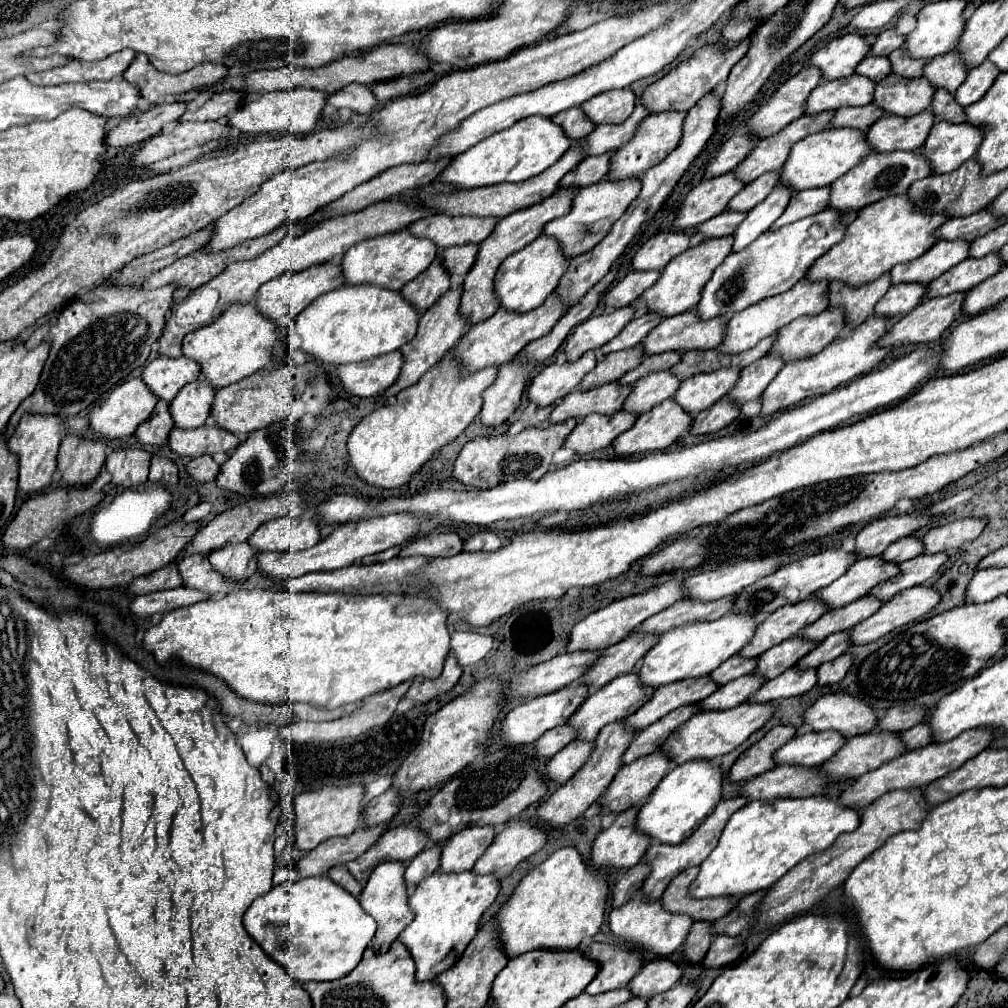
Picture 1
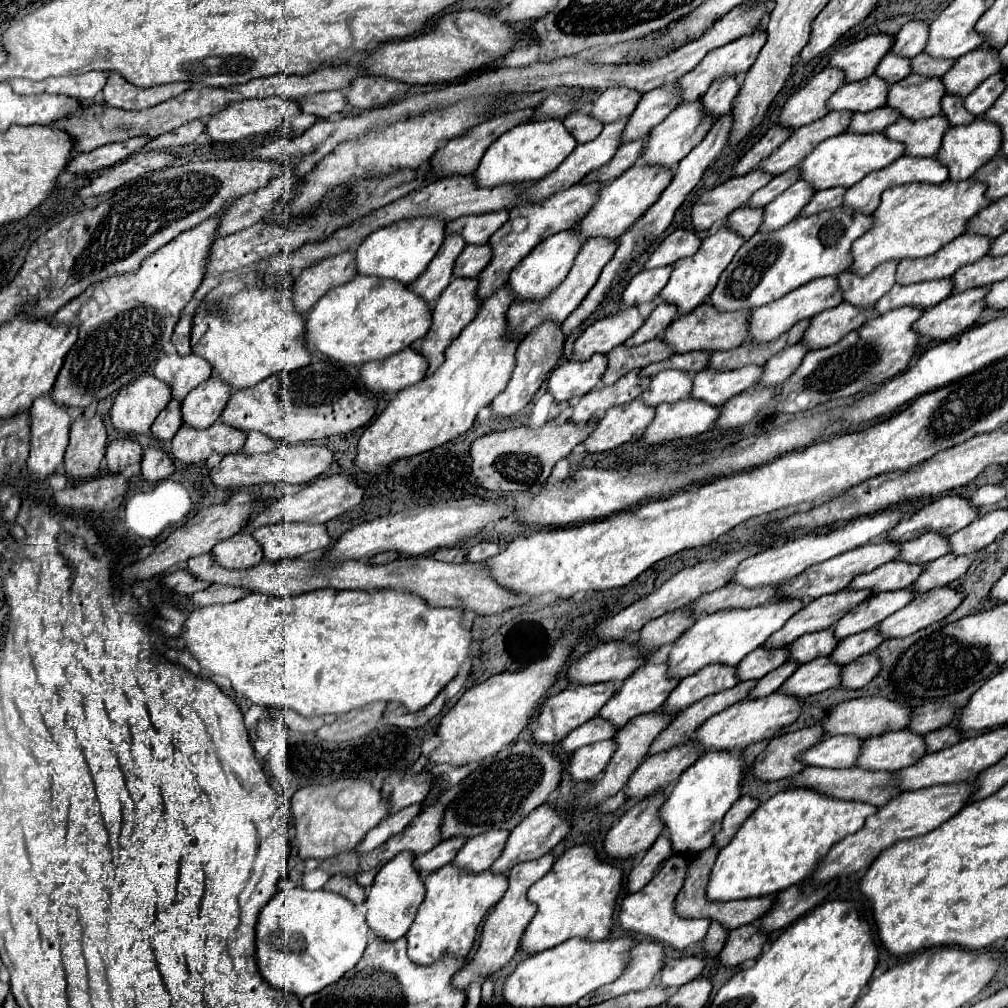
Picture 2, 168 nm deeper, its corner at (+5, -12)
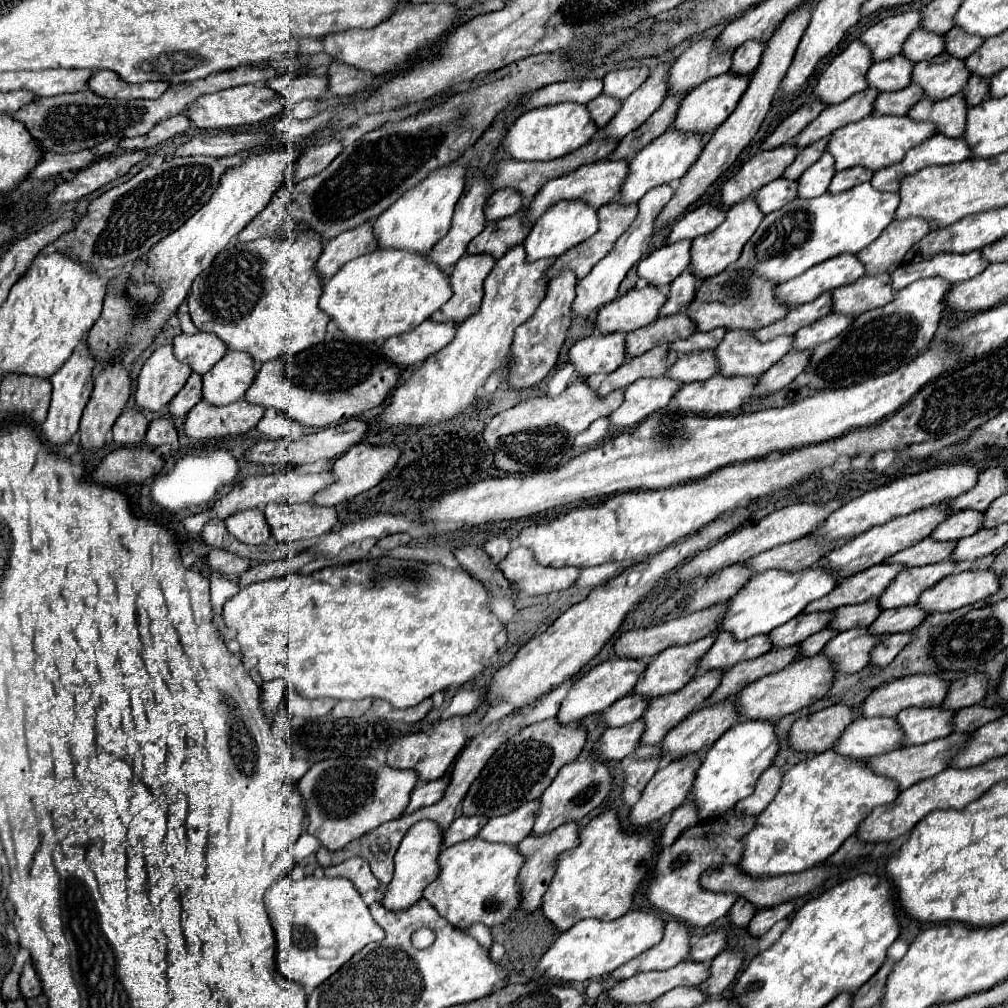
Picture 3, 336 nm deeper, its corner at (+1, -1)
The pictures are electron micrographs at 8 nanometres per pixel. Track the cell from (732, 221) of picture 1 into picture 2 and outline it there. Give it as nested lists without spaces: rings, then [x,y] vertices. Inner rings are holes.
[[[745,206],[745,208],[739,208],[739,210],[731,212],[727,216],[725,226],[729,230],[737,232],[739,236],[743,236],[745,240],[749,240],[755,234],[755,230],[759,228],[761,216],[763,216],[763,208],[749,208],[749,206]]]

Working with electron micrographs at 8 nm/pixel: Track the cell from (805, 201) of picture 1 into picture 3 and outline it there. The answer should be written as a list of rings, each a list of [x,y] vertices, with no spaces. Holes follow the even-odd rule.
[[[845,169],[833,177],[829,191],[841,193],[841,191],[847,191],[847,189],[863,183],[863,181],[871,181],[871,177],[873,177],[873,171],[869,171],[869,169]]]

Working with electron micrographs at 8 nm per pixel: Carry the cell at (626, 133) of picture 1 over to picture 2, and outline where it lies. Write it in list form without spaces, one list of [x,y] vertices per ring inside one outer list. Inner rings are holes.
[[[673,86],[645,92],[635,112],[629,116],[629,122],[621,134],[621,144],[645,138],[649,130],[659,122],[663,122],[663,118],[667,118],[677,104],[679,104],[679,92],[675,92]]]

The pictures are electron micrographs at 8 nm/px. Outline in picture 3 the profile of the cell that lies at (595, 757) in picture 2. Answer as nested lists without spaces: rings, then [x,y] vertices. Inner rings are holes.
[[[633,721],[629,725],[623,725],[623,727],[609,727],[603,737],[601,737],[601,743],[599,743],[599,757],[603,757],[605,761],[611,761],[611,759],[617,759],[621,761],[623,757],[635,753],[641,745],[641,735],[643,735],[643,721]]]

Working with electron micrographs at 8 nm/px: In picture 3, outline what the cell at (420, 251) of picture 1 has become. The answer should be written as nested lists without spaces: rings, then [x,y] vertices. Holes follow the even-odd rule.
[[[455,161],[455,165],[447,165],[447,169],[437,169],[431,173],[431,177],[425,177],[415,189],[409,189],[387,209],[381,213],[381,217],[375,221],[375,239],[379,241],[379,247],[395,247],[395,249],[411,249],[419,253],[431,251],[431,247],[447,235],[451,227],[451,215],[455,209],[455,203],[459,201],[463,189],[465,189],[465,175],[467,169],[461,161]]]

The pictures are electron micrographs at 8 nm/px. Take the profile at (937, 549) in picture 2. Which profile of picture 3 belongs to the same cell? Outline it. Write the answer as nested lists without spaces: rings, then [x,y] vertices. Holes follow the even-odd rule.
[[[957,511],[947,521],[943,521],[935,531],[933,539],[937,541],[959,541],[963,537],[969,537],[981,529],[985,513],[983,511]]]

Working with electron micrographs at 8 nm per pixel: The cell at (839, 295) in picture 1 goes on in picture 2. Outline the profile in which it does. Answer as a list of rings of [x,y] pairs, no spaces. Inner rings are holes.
[[[887,262],[875,268],[875,272],[871,272],[865,278],[855,276],[853,272],[841,272],[837,276],[837,282],[841,288],[843,300],[861,310],[873,306],[895,286],[895,268],[897,268],[897,262]]]

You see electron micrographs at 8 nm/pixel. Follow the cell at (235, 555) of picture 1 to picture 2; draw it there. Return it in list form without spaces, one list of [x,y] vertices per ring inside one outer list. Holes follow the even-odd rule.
[[[241,534],[219,542],[211,550],[213,560],[227,570],[247,570],[261,562],[263,552],[251,534]]]

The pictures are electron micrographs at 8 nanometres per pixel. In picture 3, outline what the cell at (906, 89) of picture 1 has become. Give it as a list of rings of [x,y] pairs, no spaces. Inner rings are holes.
[[[941,53],[935,59],[927,59],[915,65],[913,83],[925,89],[925,95],[933,101],[947,99],[963,91],[971,77],[963,59],[955,59],[949,53]]]

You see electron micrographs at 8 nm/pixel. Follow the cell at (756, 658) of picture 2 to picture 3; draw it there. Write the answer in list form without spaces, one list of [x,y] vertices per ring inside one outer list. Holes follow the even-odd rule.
[[[835,611],[803,613],[795,619],[787,621],[787,625],[779,625],[779,629],[773,629],[769,633],[769,637],[773,641],[773,649],[791,647],[791,645],[797,645],[797,643],[805,641],[809,635],[825,629],[831,623],[833,617],[835,617]]]

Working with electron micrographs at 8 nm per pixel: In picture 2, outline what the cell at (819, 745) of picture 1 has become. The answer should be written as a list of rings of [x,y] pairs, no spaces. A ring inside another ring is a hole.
[[[825,736],[815,746],[799,754],[799,762],[805,766],[821,768],[851,768],[861,748],[861,740],[855,736]]]

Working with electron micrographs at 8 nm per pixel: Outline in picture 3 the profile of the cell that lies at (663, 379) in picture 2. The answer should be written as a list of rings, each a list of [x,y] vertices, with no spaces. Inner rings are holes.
[[[693,351],[685,353],[677,359],[677,363],[667,371],[667,377],[681,381],[681,383],[693,383],[693,381],[707,381],[713,377],[719,369],[719,363],[715,361],[715,351]]]

